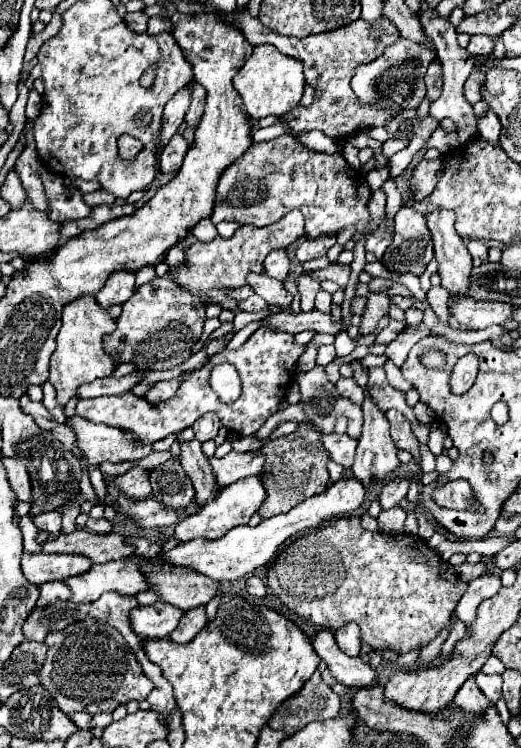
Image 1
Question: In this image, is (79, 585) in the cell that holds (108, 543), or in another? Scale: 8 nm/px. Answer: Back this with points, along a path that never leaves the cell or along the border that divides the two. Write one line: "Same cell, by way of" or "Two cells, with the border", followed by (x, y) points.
Two cells, with the border (94, 563), (100, 564), (114, 562), (115, 560), (122, 560), (123, 558), (133, 557), (134, 555)

